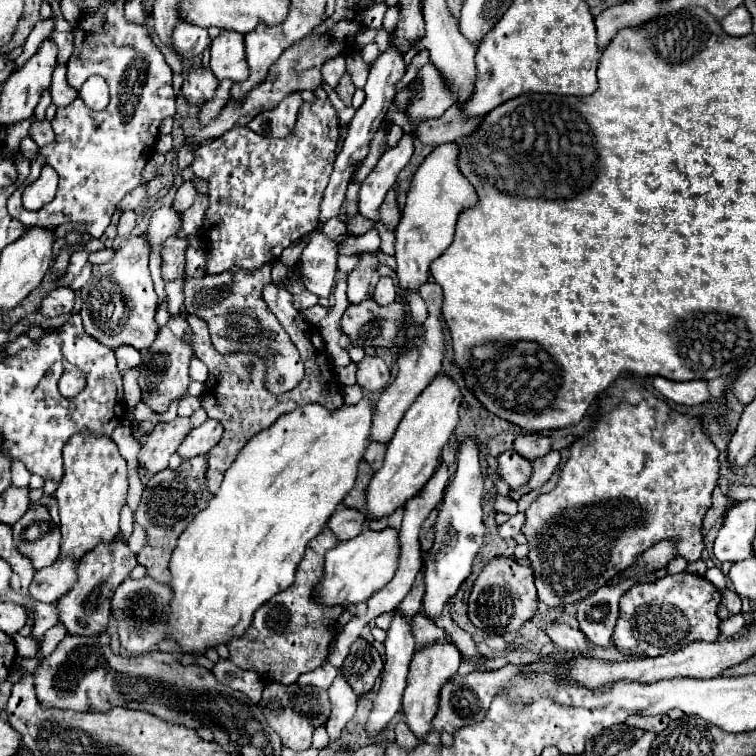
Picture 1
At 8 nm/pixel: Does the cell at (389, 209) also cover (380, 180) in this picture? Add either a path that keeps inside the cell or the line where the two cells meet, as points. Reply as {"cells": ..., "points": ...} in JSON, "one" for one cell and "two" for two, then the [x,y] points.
{"cells":"two","points":[[380,221],[381,205],[383,204],[383,201],[385,200],[385,197],[387,196],[389,189],[392,189],[394,186],[396,186]]}

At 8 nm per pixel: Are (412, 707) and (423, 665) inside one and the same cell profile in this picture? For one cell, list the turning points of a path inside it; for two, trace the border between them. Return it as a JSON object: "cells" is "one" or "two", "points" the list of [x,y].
{"cells":"one","points":[[417,688]]}

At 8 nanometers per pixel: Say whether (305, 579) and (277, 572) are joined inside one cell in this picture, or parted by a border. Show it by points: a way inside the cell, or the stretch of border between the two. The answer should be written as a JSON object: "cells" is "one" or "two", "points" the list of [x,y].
{"cells":"two","points":[[252,621],[254,614],[261,605],[264,605],[269,599],[282,593],[294,583],[297,567],[302,561],[309,541],[320,535],[324,528]]}

